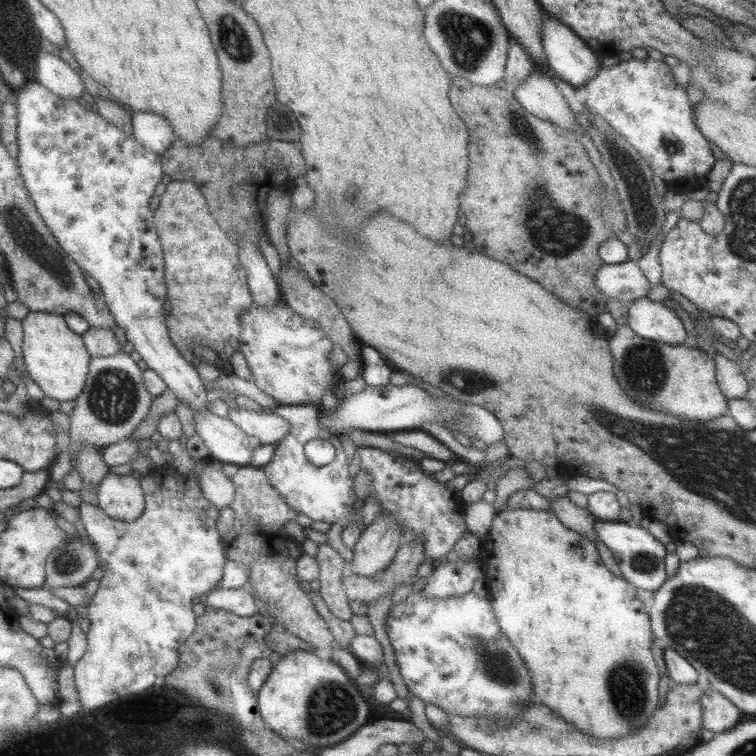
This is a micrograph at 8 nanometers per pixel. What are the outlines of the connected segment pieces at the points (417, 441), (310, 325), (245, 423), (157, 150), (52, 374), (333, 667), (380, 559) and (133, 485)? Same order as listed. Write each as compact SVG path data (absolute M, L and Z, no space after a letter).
M410 430L410 431L393 431L386 433L393 442L401 444L401 446L409 446L420 450L428 458L440 460L443 463L451 464L456 467L459 458L447 448L442 442L439 442L433 436L427 434L425 431Z
M281 300L277 305L259 308L254 303L239 318L239 352L243 354L253 382L265 394L271 396L279 405L298 405L303 403L320 404L325 389L333 390L332 384L341 381L339 369L330 364L331 340L313 322L295 314L290 306Z
M231 404L227 419L247 436L257 438L261 444L275 444L289 432L289 426L283 417L266 410L246 410Z
M135 112L131 116L132 136L143 148L159 156L176 139L173 128L159 114Z
M29 311L21 320L22 343L20 346L25 370L45 396L65 402L81 392L91 356L87 353L80 334L67 328L61 314Z
M295 650L282 655L272 664L271 672L256 692L260 717L275 734L301 740L301 744L328 747L345 740L372 719L369 706L343 667L320 659L315 650Z
M390 515L377 516L363 532L351 552L351 573L373 577L383 571L395 557L403 538L402 527Z
M107 473L97 485L97 509L121 522L132 522L144 510L144 497L135 474Z

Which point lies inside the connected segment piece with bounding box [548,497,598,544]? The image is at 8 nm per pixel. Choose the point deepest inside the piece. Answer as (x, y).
(579, 520)

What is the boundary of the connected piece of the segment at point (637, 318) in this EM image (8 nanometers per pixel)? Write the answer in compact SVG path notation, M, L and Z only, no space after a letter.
M645 297L626 305L626 325L637 336L670 345L690 342L690 336L685 332L681 319L669 307Z

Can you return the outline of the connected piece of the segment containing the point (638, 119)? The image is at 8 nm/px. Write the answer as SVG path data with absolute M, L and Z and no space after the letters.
M648 57L645 60L631 58L609 67L600 66L593 75L583 87L586 95L585 107L605 118L609 126L631 144L651 172L663 180L667 189L680 192L682 188L686 188L686 192L689 192L706 182L706 175L715 164L714 155L708 140L695 126L685 88L675 84L671 69L663 60L657 62Z

